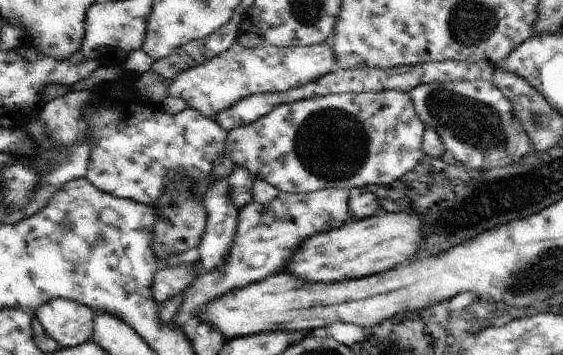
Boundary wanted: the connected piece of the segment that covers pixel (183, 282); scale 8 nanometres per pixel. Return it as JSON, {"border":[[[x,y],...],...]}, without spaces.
{"border":[[[195,262],[182,263],[180,265],[161,267],[153,274],[152,297],[160,304],[167,299],[172,299],[180,293],[184,293],[199,276],[199,265]]]}

